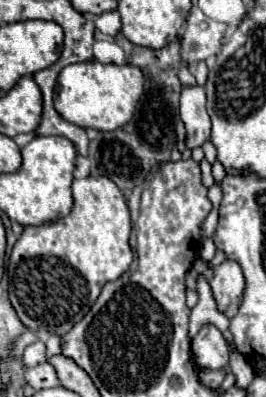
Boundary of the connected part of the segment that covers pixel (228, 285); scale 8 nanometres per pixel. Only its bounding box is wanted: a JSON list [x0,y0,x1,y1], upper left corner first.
[210,261,244,319]

